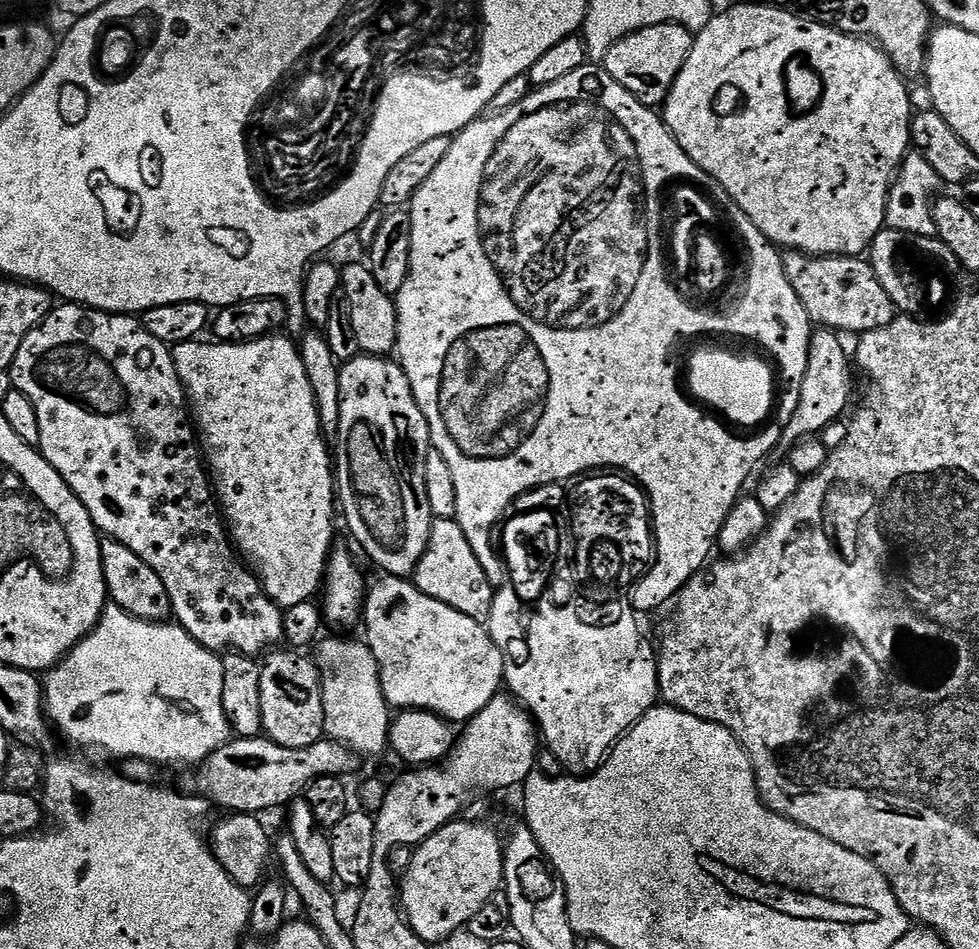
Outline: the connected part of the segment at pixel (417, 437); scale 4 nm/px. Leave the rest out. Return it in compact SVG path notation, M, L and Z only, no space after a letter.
M361 354L355 356L353 360L347 361L340 369L340 421L336 427L334 437L334 479L338 489L338 504L342 509L342 520L348 523L348 528L352 531L352 536L364 547L364 552L381 568L381 573L398 576L411 577L416 571L418 562L428 545L432 521L434 519L430 510L430 498L426 498L426 458L428 450L432 447L432 435L428 429L426 418L410 390L410 382L406 374L401 370L399 363L395 359L383 356L369 356Z

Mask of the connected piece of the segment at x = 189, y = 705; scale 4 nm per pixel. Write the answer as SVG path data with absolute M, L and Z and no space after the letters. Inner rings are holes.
M109 603L100 613L100 620L95 628L72 649L71 653L64 657L55 668L51 669L43 677L44 702L46 715L56 728L72 744L97 744L105 748L112 756L119 758L131 758L133 760L150 760L153 765L160 764L192 764L199 766L207 760L210 754L214 754L230 739L230 729L226 710L222 708L222 659L217 653L202 647L186 629L175 622L152 623L140 620L132 616L124 608L115 603Z

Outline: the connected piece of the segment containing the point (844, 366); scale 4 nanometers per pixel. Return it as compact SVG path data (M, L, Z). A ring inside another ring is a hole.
M830 328L813 331L808 351L806 378L802 382L802 390L798 398L798 410L794 410L790 422L784 425L784 433L780 439L781 445L795 446L809 438L819 437L828 426L844 416L842 414L852 400L854 364L850 359L849 349L847 352L840 340L843 339Z

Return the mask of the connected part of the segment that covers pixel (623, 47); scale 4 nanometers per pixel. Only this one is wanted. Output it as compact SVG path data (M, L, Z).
M659 24L632 32L626 38L614 42L603 58L606 71L611 74L638 102L659 109L674 86L674 80L682 70L692 49L693 33L681 24Z

